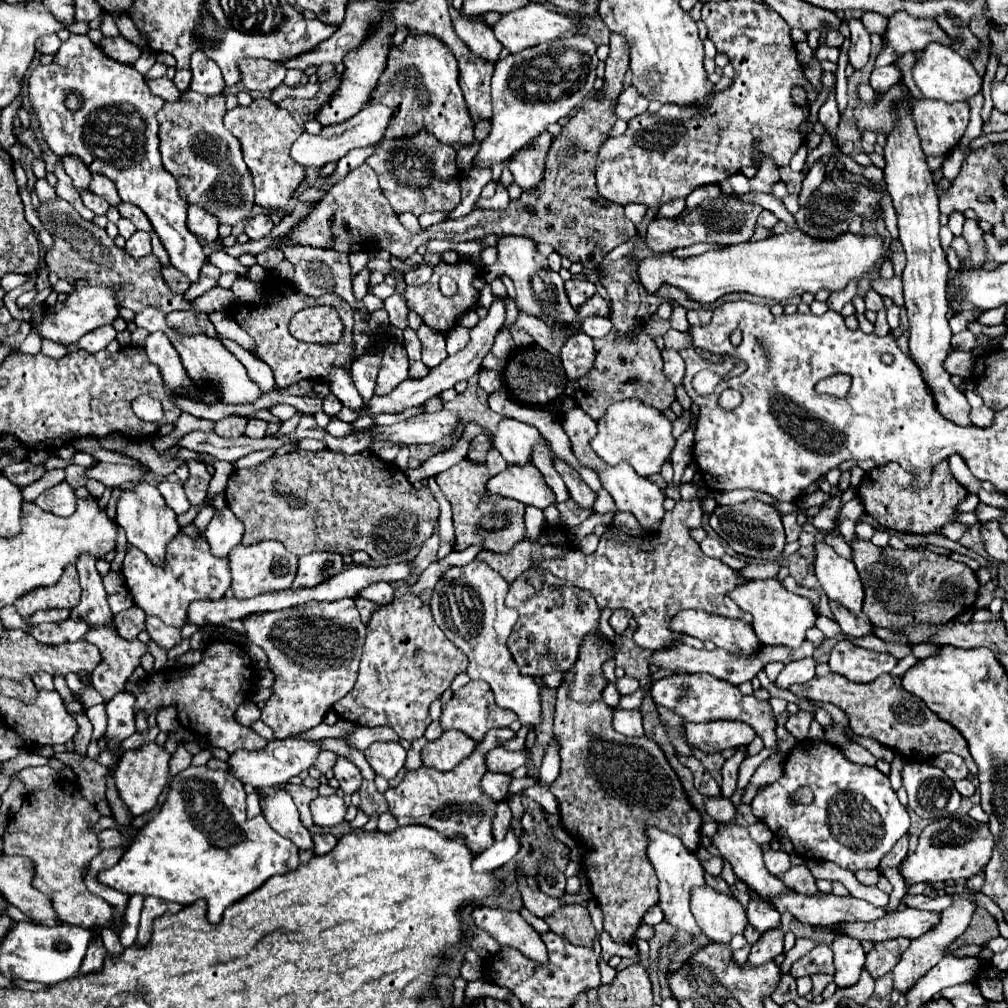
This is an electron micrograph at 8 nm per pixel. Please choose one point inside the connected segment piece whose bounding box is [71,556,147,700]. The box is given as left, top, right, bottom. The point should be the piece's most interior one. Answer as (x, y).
(119, 658)

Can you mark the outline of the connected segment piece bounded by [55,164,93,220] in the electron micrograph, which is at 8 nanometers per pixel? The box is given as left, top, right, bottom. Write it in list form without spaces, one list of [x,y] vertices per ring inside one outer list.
[[[57,164],[57,170],[55,170],[55,176],[59,178],[59,182],[57,182],[57,188],[55,188],[55,192],[57,192],[57,196],[59,198],[63,198],[63,200],[67,200],[85,220],[93,220],[93,218],[89,218],[91,214],[89,214],[89,210],[83,206],[83,202],[79,200],[79,196],[75,196],[75,188],[73,188],[73,184],[71,184],[71,178],[65,174],[65,170],[63,170],[63,166],[61,164]]]

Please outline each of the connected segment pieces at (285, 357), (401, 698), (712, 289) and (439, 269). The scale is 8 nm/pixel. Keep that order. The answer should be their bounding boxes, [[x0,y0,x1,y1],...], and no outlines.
[[229,272,355,388],[333,594,467,742],[637,228,889,304],[405,260,479,332]]

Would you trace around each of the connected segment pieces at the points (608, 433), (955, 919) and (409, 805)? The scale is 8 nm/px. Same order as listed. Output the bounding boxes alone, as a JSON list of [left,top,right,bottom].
[[591,400,675,476],[893,892,977,994],[385,728,515,854]]

